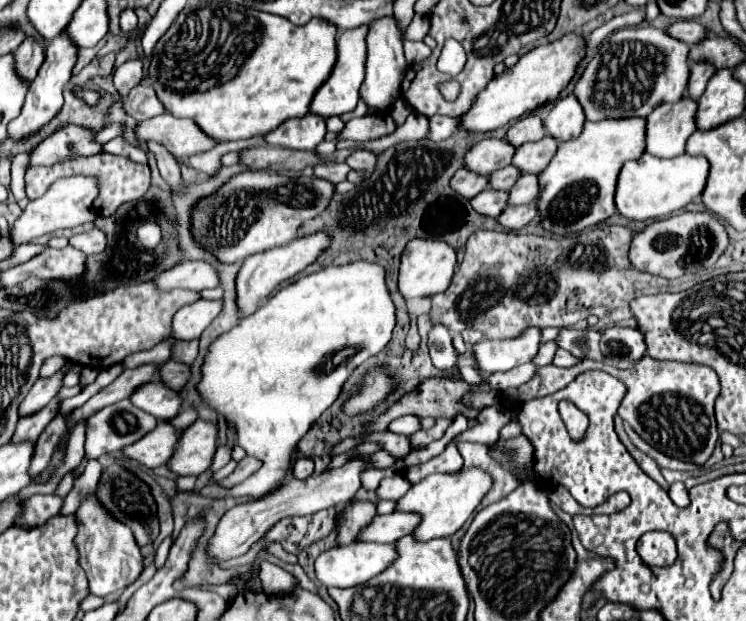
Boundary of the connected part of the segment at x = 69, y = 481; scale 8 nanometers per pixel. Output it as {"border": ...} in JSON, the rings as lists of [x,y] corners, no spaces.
{"border":[[[72,469],[72,471],[68,472],[65,477],[60,481],[54,492],[55,495],[62,498],[65,498],[67,496],[67,494],[71,491],[74,481],[76,479],[73,473],[76,473],[76,469]]]}

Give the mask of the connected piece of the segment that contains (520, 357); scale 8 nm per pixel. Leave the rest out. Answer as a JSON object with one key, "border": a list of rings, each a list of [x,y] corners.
{"border":[[[526,327],[518,337],[512,339],[482,339],[472,347],[472,353],[478,361],[478,367],[492,375],[496,371],[508,371],[512,367],[530,363],[540,349],[542,329],[540,327]]]}

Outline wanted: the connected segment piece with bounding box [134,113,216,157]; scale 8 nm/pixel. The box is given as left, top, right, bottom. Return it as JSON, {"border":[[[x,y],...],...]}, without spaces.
{"border":[[[162,113],[148,121],[140,121],[134,133],[144,143],[160,141],[174,157],[190,157],[208,151],[216,145],[216,141],[200,133],[196,123],[192,123],[190,119],[172,117],[170,113]]]}

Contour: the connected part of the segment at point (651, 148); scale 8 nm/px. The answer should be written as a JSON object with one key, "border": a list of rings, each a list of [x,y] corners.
{"border":[[[686,97],[678,103],[658,105],[648,115],[646,151],[656,157],[676,157],[684,153],[686,139],[696,131],[696,103]]]}

